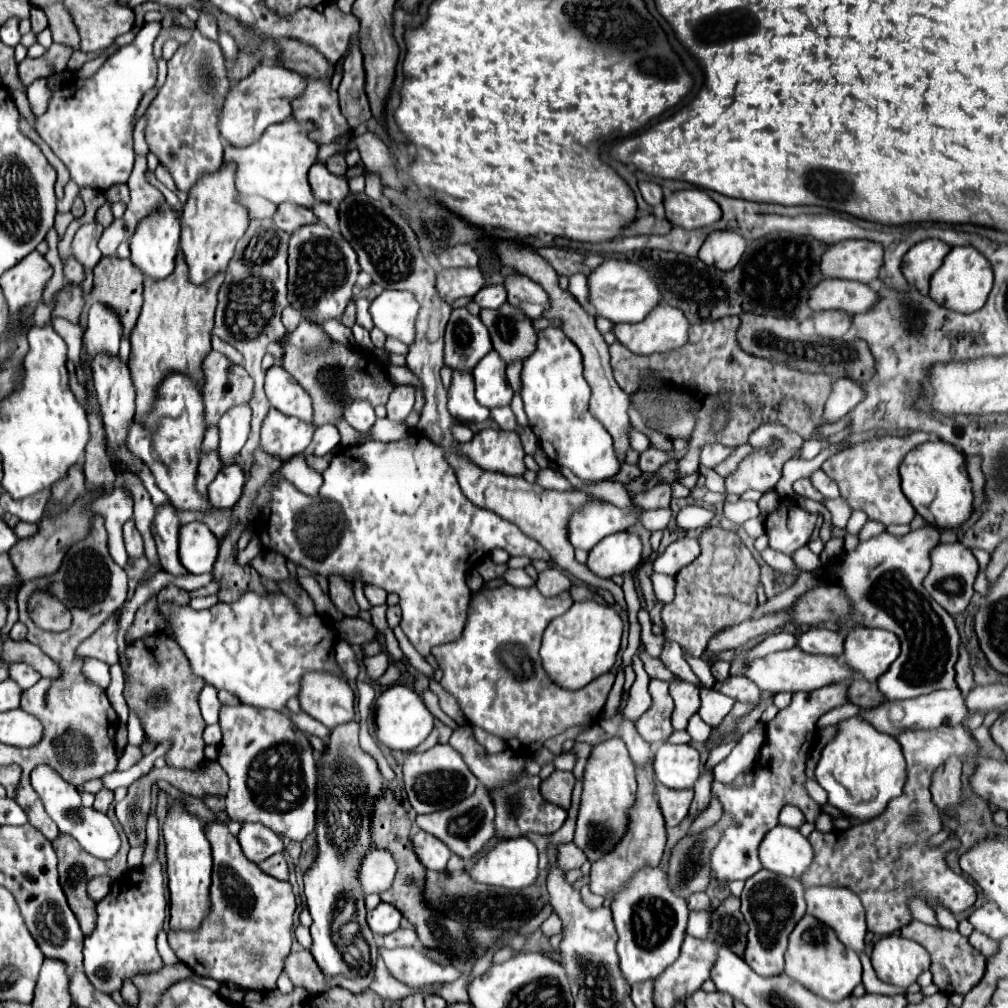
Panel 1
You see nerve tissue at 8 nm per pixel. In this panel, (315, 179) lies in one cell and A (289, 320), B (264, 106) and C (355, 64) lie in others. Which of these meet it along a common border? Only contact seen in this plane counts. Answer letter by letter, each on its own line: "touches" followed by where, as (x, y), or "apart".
A: apart
B: apart
C: apart

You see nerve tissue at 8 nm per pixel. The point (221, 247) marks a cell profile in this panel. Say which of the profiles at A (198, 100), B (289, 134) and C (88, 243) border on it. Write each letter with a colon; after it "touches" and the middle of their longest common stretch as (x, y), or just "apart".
A: touches (204, 175)
B: touches (234, 176)
C: apart

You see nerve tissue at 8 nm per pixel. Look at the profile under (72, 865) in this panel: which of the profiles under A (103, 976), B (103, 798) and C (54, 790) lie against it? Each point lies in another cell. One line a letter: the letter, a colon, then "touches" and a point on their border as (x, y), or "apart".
A: touches (96, 920)
B: touches (112, 802)
C: touches (88, 851)

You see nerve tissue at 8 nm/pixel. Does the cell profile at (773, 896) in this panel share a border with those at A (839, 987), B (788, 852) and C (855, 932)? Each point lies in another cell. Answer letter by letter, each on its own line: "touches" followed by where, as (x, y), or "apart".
A: touches (788, 941)
B: touches (780, 875)
C: touches (805, 901)

